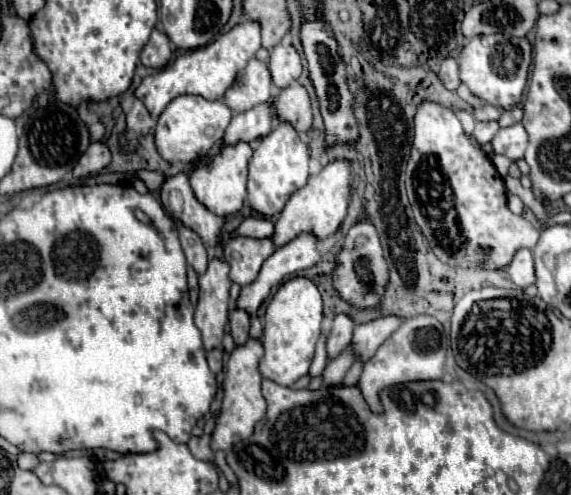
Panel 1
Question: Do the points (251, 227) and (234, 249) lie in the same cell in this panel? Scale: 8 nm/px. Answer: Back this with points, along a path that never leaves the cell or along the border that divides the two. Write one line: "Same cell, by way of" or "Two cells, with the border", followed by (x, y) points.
Two cells, with the border (233, 237), (247, 237), (254, 239), (270, 238)

